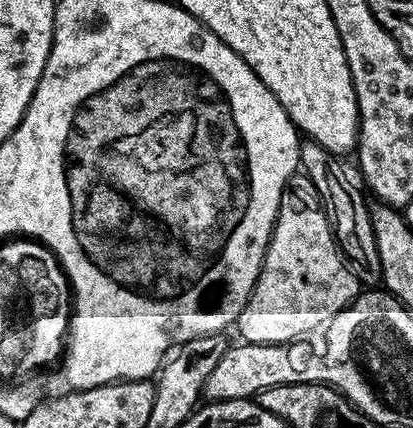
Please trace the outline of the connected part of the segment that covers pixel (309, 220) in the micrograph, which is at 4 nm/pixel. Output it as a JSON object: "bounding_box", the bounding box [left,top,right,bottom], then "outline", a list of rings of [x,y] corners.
{"bounding_box":[235,175,358,344],"outline":[[[293,175],[281,191],[277,221],[273,223],[273,233],[265,251],[265,260],[261,263],[261,273],[257,275],[253,292],[235,325],[236,331],[241,331],[240,339],[246,344],[292,344],[295,340],[313,334],[309,332],[316,333],[328,324],[329,319],[339,314],[339,310],[347,307],[358,294],[357,280],[337,250],[337,241],[333,238],[333,230],[325,216],[321,195],[315,190],[308,176]]]}

